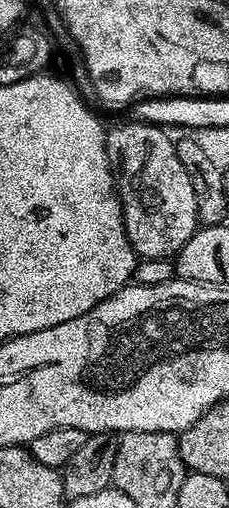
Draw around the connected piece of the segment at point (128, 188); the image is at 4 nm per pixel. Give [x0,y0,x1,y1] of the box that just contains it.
[105,121,199,260]

